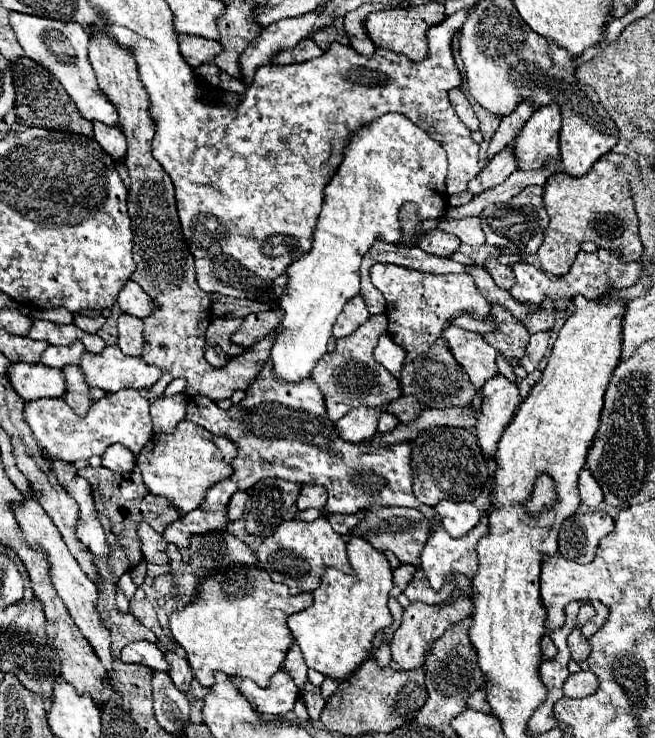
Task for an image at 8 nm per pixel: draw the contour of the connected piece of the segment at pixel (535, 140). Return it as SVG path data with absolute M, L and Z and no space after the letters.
M559 103L539 107L513 143L519 169L539 169L547 157L559 157L559 129Z

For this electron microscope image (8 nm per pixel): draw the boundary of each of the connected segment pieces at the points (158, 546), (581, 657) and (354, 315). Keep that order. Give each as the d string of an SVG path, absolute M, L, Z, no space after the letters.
M139 523L137 533L139 533L139 539L141 539L143 559L145 559L147 563L167 565L167 563L169 563L169 559L167 559L167 555L163 553L163 551L165 551L165 547L167 547L165 539L163 539L159 533L155 533L147 523Z
M577 621L577 625L573 627L573 631L569 633L567 645L569 645L569 649L571 649L571 659L573 659L573 661L577 661L577 663L587 661L587 657L589 657L589 643L587 643L587 639L585 639L583 633L581 633L581 623L579 623L579 621Z
M355 295L355 297L343 307L343 311L339 313L337 323L335 323L335 327L333 327L333 337L335 337L335 339L341 339L341 337L349 335L351 331L357 331L369 317L371 317L371 313L367 311L363 299L361 299L359 295Z

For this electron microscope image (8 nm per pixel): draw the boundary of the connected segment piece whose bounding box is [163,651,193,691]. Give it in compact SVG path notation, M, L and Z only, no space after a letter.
M165 651L163 655L165 655L165 661L167 661L169 667L171 667L171 671L169 671L171 679L175 681L175 685L177 685L181 691L187 691L189 685L191 685L191 679L193 679L193 671L191 671L187 659L181 659L175 651Z

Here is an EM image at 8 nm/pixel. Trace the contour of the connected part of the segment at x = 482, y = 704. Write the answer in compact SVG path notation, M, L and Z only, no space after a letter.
M477 689L475 693L471 693L471 695L467 697L467 707L473 707L473 709L477 709L477 711L489 713L491 709L489 709L489 703L487 703L487 699L485 699L485 689Z

